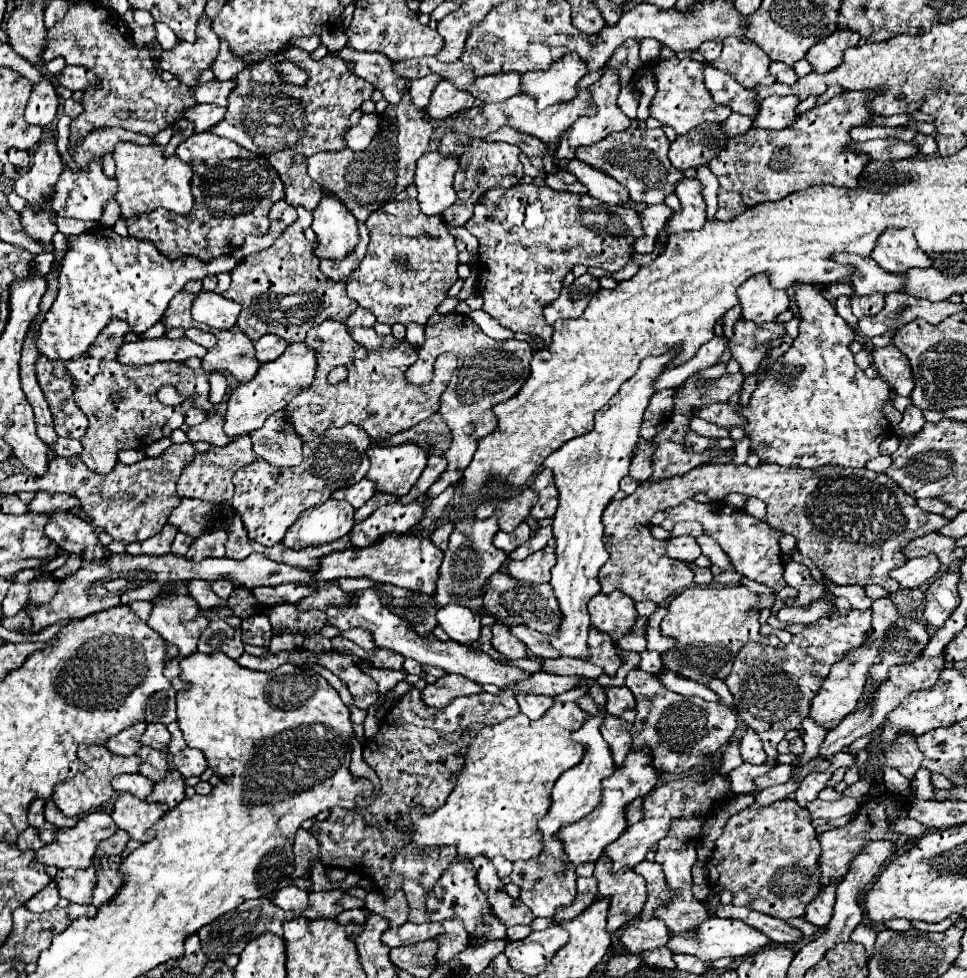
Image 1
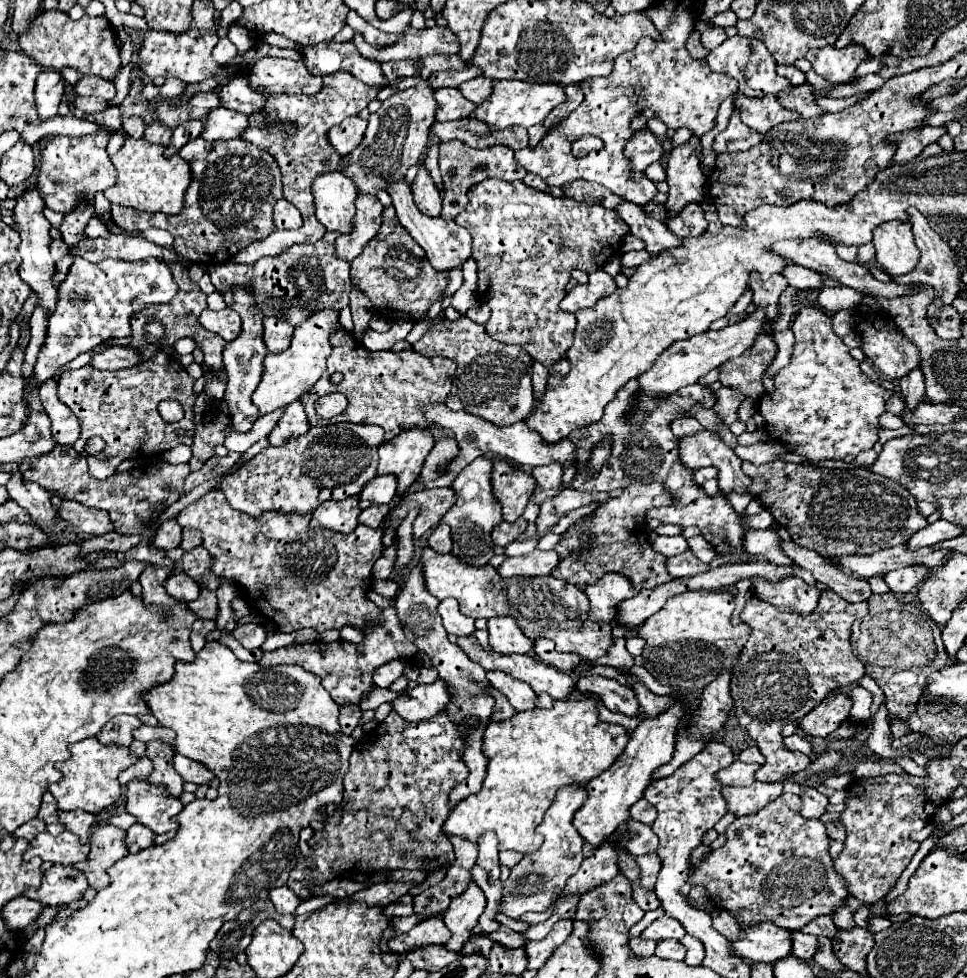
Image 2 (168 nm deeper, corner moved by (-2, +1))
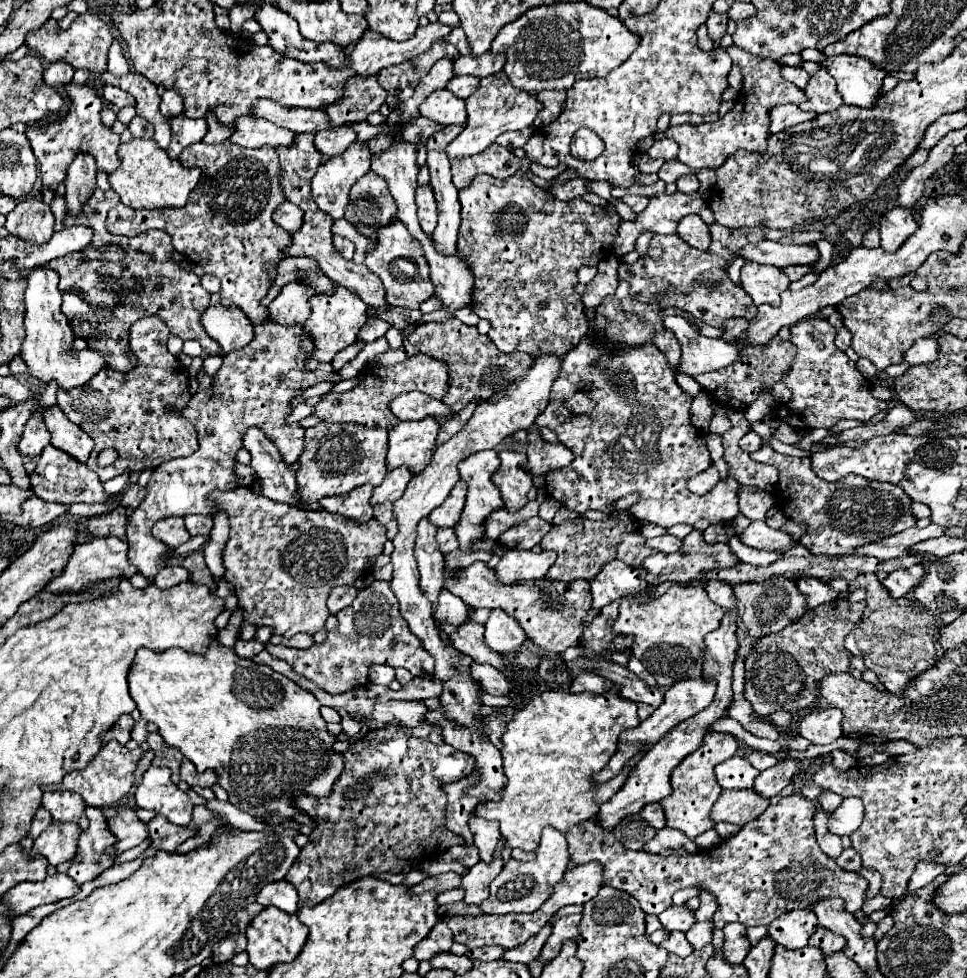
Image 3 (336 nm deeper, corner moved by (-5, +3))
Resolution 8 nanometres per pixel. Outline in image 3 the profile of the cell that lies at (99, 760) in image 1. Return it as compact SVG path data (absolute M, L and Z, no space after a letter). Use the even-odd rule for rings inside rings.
M111 739L107 745L103 745L99 749L99 753L91 759L91 763L83 771L73 771L69 775L65 775L65 779L61 783L43 785L43 791L73 791L73 793L79 793L89 807L99 807L99 809L109 807L115 801L119 801L121 797L125 797L129 793L129 789L133 787L133 771L137 769L137 761L141 759L141 755L143 755L141 749L129 751L127 747L123 747L115 739Z

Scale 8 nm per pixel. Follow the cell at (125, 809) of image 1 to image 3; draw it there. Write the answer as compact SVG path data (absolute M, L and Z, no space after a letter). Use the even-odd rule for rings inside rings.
M149 767L135 793L137 807L165 815L175 825L189 825L193 803L185 791L171 781L167 767Z

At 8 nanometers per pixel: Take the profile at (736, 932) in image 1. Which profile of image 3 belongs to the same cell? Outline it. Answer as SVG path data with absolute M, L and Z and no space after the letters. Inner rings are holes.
M795 909L779 915L769 925L767 935L785 949L801 949L807 945L813 931L817 931L817 917L813 915L813 909Z

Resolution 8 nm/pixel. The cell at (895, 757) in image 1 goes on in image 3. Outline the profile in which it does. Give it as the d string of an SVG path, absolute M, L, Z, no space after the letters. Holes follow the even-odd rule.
M857 575L857 579L853 579L853 589L865 589L867 607L861 621L847 635L845 647L853 655L863 655L865 667L879 677L883 687L901 697L903 687L907 687L911 679L915 679L919 673L927 671L941 659L943 649L937 643L941 619L923 609L923 605L915 599L893 599L891 595L887 595L875 575Z

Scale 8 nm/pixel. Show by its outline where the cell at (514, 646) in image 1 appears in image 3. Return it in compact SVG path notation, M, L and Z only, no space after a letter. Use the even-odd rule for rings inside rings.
M493 609L485 623L485 643L497 653L515 653L527 641L517 621L501 609Z

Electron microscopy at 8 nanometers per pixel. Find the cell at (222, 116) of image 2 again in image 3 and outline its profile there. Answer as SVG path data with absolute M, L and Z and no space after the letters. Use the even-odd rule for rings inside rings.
M241 117L237 119L235 125L235 133L231 135L229 141L241 145L241 147L249 147L249 149L261 149L263 145L269 147L279 147L279 145L293 145L295 143L295 135L293 131L285 131L283 127L277 127L265 119L257 119L257 117Z

